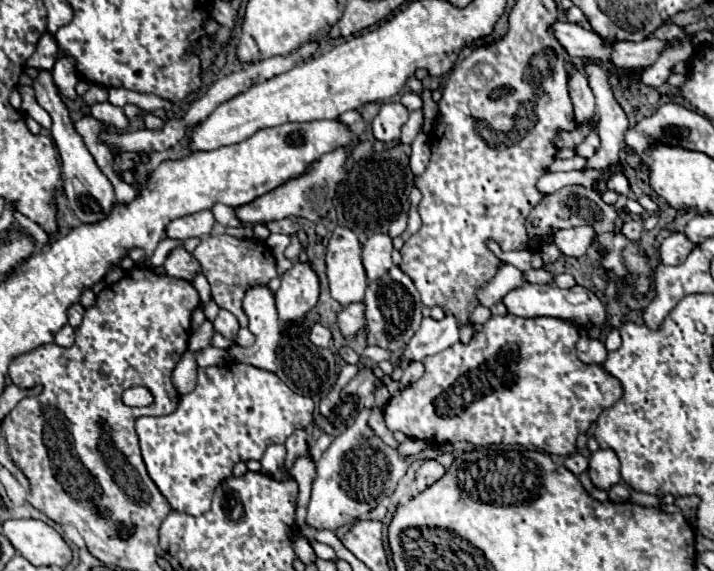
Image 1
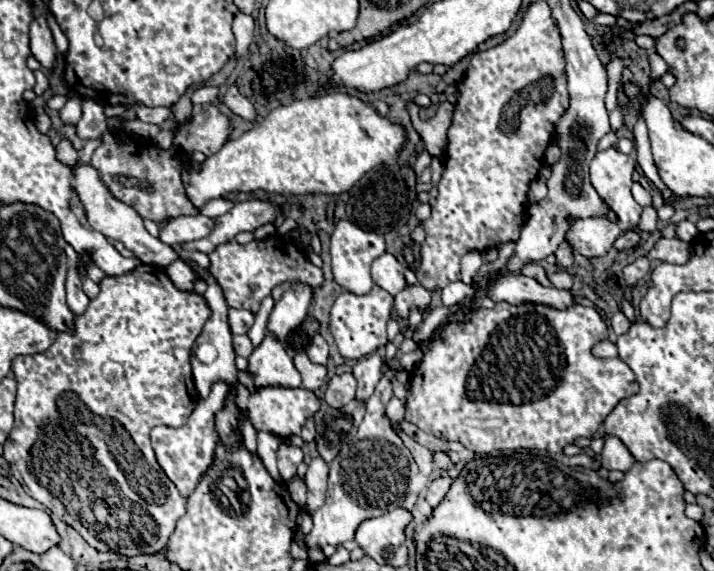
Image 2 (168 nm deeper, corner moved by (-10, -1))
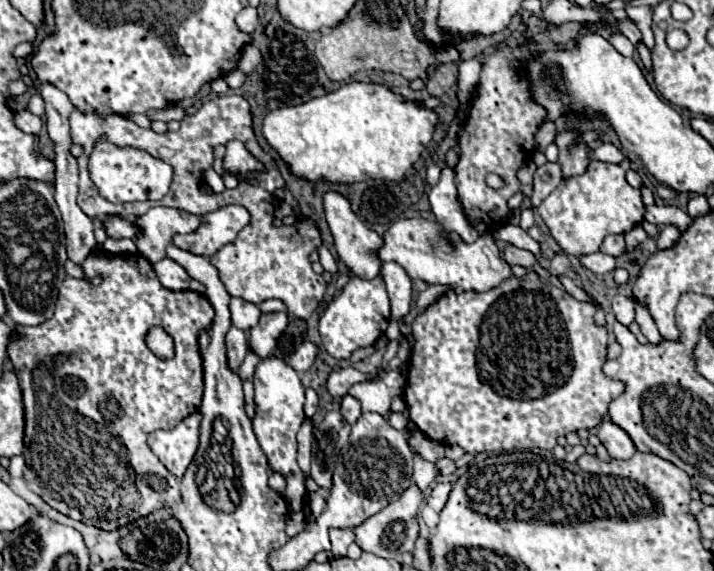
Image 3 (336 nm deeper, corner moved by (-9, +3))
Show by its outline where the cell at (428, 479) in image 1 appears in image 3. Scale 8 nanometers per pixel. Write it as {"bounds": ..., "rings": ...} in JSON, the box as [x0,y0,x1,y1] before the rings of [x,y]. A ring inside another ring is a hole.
{"bounds":[427,483,451,513],"rings":[[[437,483],[431,489],[431,495],[427,497],[427,505],[439,513],[445,507],[445,503],[447,503],[449,491],[451,491],[451,483]]]}

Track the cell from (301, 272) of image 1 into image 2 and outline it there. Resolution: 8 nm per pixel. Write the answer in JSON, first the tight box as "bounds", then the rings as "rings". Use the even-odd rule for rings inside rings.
{"bounds":[268,283,314,341],"rings":[[[296,283],[282,295],[282,299],[274,305],[268,317],[268,333],[272,333],[278,341],[284,341],[288,334],[306,319],[308,307],[314,299],[314,293],[308,285]]]}

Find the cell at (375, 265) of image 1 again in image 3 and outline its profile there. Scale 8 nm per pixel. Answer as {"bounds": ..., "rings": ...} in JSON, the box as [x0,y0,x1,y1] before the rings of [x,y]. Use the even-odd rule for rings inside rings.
{"bounds":[381,263,411,321],"rings":[[[383,263],[381,277],[387,285],[387,293],[391,299],[391,319],[399,321],[409,313],[411,305],[411,279],[405,269],[397,263]]]}

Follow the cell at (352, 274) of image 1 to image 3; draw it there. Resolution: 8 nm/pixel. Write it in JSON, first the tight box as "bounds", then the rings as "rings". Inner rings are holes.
{"bounds":[325,193,383,279],"rings":[[[325,193],[325,217],[335,241],[335,249],[339,255],[339,261],[347,267],[351,277],[359,279],[375,279],[381,269],[381,259],[377,257],[379,247],[383,247],[383,237],[377,235],[373,229],[369,229],[353,211],[349,201],[339,193]]]}

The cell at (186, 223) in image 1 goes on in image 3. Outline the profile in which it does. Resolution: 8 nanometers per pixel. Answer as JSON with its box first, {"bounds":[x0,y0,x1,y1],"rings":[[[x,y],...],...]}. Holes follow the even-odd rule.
{"bounds":[135,207,201,263],"rings":[[[153,207],[135,223],[141,227],[139,237],[135,239],[139,253],[151,263],[157,263],[165,257],[167,243],[179,233],[195,231],[195,227],[199,227],[201,223],[201,217],[187,213],[183,209]]]}

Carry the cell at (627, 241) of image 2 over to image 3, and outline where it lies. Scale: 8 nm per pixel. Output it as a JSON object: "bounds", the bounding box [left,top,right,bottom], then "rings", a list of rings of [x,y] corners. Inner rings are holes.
{"bounds":[601,235,625,257],"rings":[[[607,235],[603,239],[603,245],[601,245],[601,251],[607,253],[607,255],[613,255],[613,257],[619,257],[625,253],[625,237],[623,235]]]}

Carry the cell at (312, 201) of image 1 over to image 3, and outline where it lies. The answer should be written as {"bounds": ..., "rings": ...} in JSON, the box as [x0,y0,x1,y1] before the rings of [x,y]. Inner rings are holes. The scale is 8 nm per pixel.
{"bounds":[173,205,249,257],"rings":[[[225,205],[201,217],[197,231],[189,235],[175,235],[173,245],[195,255],[211,257],[223,245],[235,241],[237,233],[249,223],[249,211],[243,205]]]}

